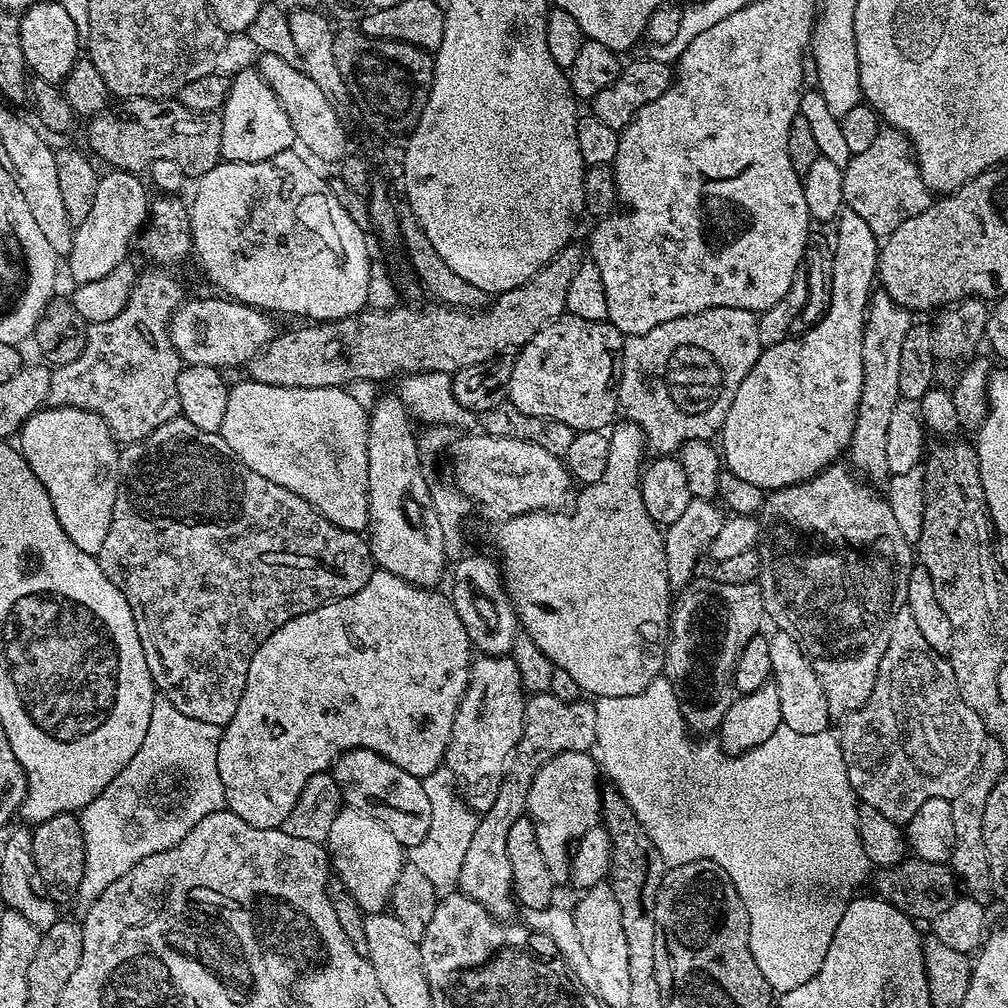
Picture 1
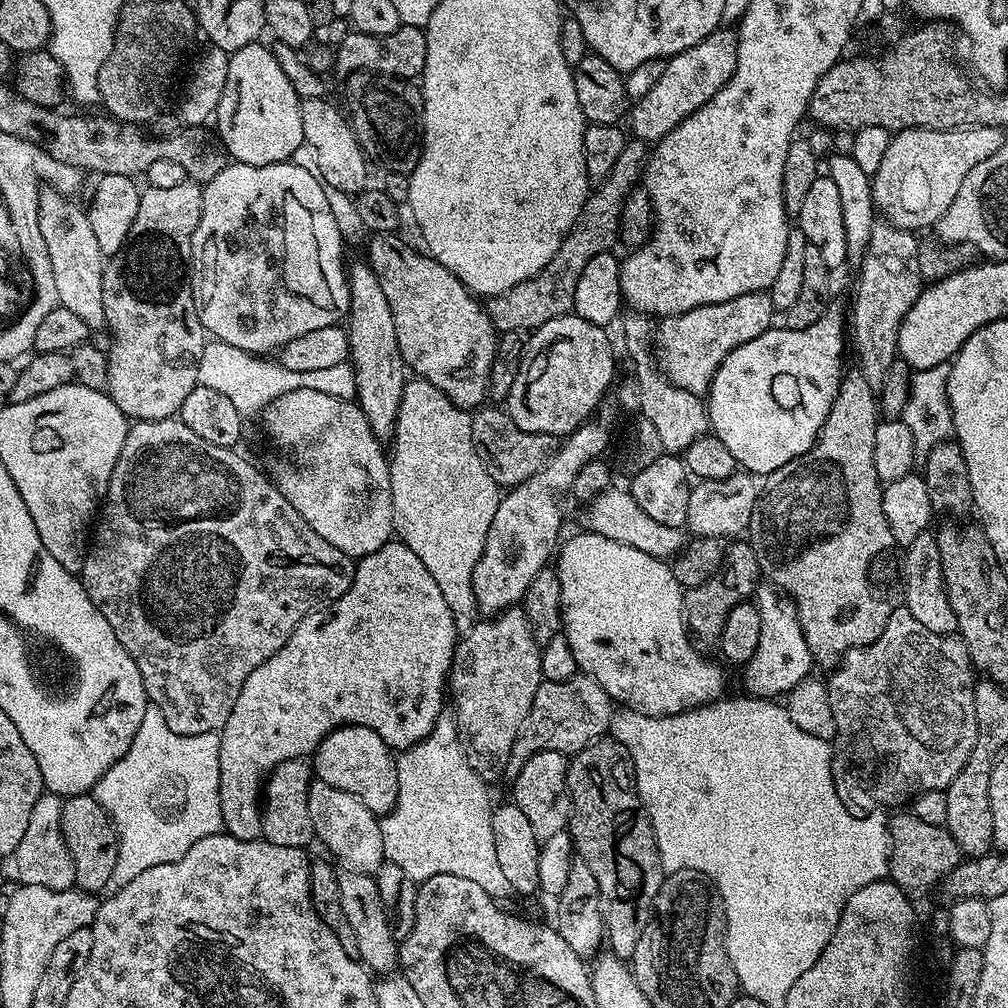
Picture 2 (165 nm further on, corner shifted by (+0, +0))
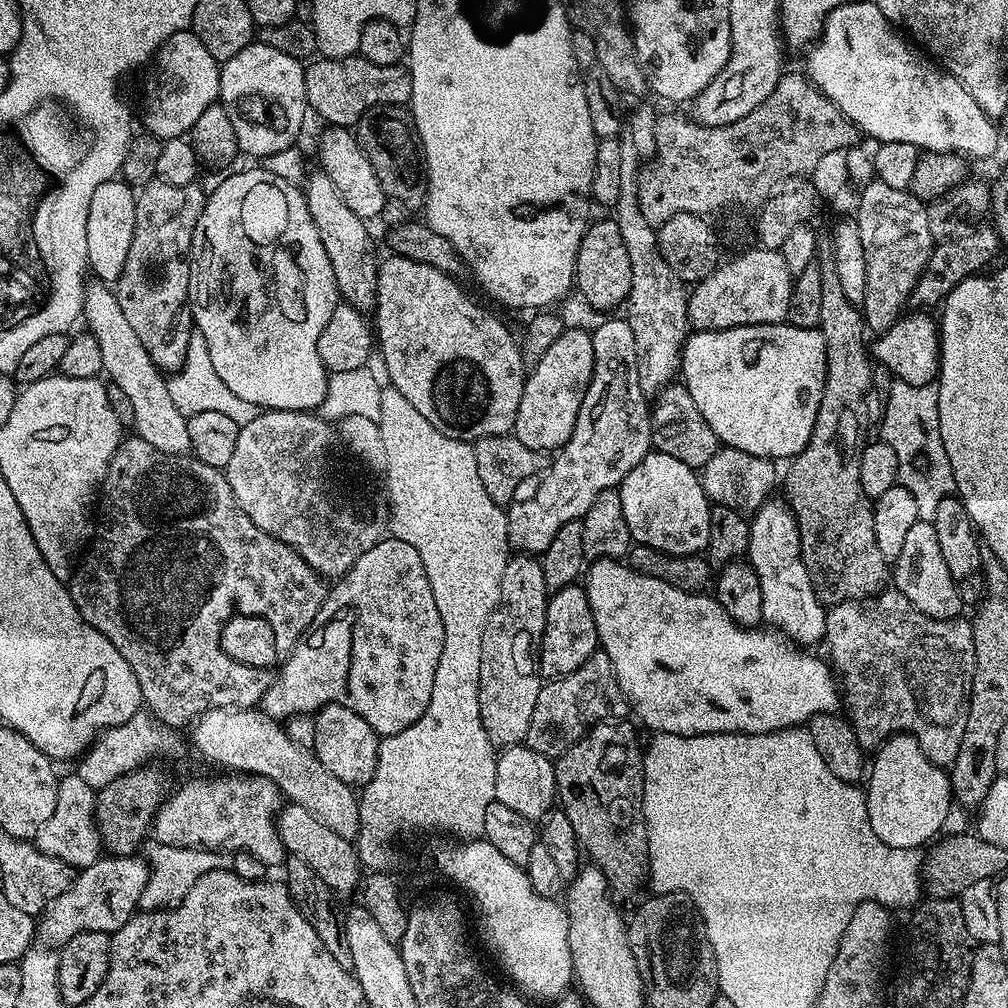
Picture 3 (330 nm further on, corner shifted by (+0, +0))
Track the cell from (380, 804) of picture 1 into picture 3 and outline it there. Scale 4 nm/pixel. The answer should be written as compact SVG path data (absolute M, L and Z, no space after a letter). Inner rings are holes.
M327 704L315 713L312 724L312 741L310 747L315 752L318 762L334 774L334 778L342 778L342 782L353 786L363 786L374 778L374 766L378 766L378 750L381 737L362 718L362 714L354 714L354 710L346 710L346 706Z

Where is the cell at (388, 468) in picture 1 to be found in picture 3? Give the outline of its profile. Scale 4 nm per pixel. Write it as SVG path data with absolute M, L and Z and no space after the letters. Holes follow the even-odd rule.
M313 172L313 176L311 173L307 177L302 191L310 210L310 218L314 218L314 230L318 230L318 238L322 238L322 247L326 249L326 258L330 258L336 291L342 297L343 303L354 306L362 313L371 313L376 307L380 260L376 256L375 246L372 245L372 236L368 233L369 225L358 218L354 210L349 210L346 202L342 202L342 194L338 194L334 182L330 182L325 172Z

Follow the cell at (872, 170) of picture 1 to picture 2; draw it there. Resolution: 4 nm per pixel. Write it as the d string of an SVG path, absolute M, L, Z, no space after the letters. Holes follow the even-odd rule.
M974 126L973 128L955 128L954 130L934 130L933 128L907 128L895 133L872 178L872 201L877 213L895 228L931 229L946 214L950 202L958 194L962 182L966 182L966 174L978 166L978 162L986 162L990 154L994 154L1006 142L1005 129L994 126Z

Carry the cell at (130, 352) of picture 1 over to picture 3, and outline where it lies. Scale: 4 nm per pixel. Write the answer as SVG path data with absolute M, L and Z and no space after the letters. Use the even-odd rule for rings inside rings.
M154 179L136 192L134 239L126 266L116 280L114 291L126 322L134 334L142 338L146 354L165 373L177 372L184 365L190 334L194 331L190 289L194 268L189 263L192 255L194 226L204 209L206 193L199 183L170 186L170 182Z

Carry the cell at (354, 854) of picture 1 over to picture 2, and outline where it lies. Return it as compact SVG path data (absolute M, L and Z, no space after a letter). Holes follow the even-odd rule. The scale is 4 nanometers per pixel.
M313 779L310 822L315 839L321 840L333 852L331 855L344 863L345 869L375 874L386 863L377 813L371 812L354 794L346 794L346 790L338 790L338 786L326 786L326 782Z

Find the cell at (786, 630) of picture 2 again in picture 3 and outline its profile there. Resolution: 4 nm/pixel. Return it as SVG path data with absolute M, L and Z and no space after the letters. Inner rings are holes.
M769 498L751 517L746 559L752 565L762 590L763 623L783 632L797 646L820 644L826 630L826 608L816 596L806 562L802 558L800 535L787 500Z

